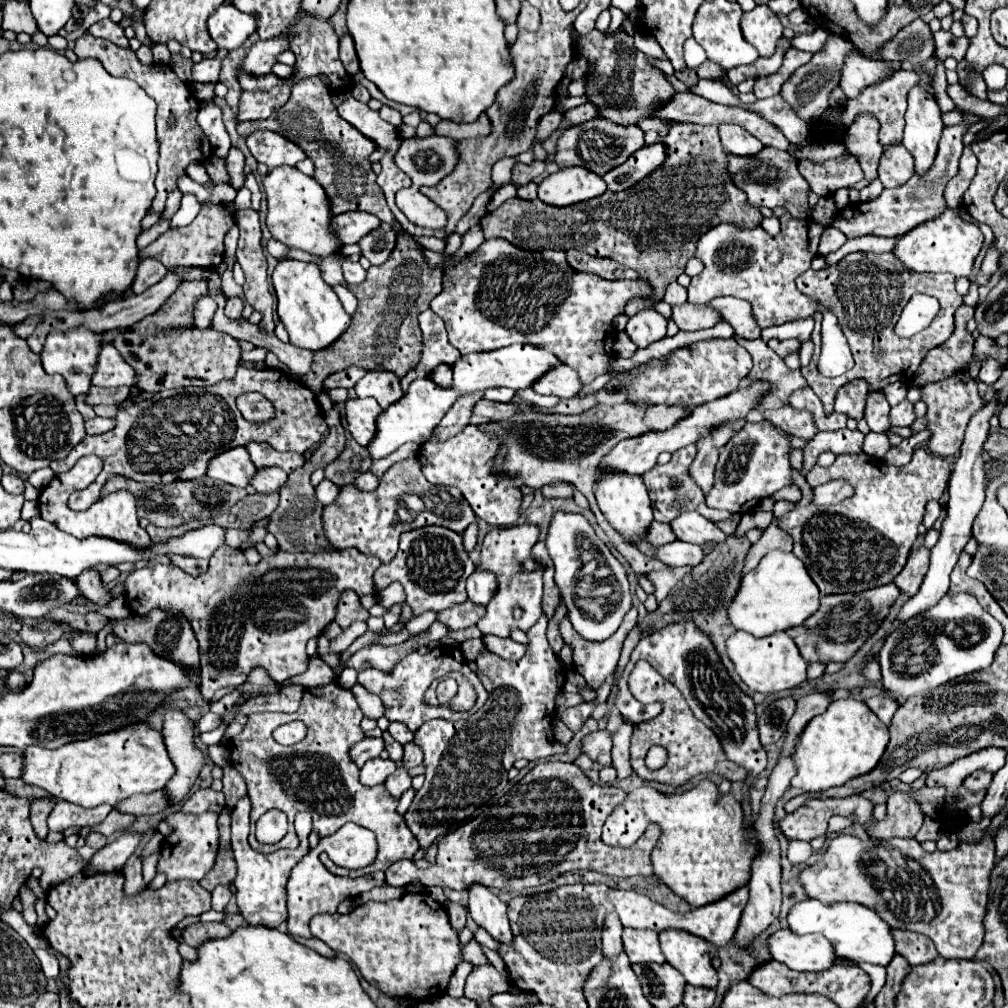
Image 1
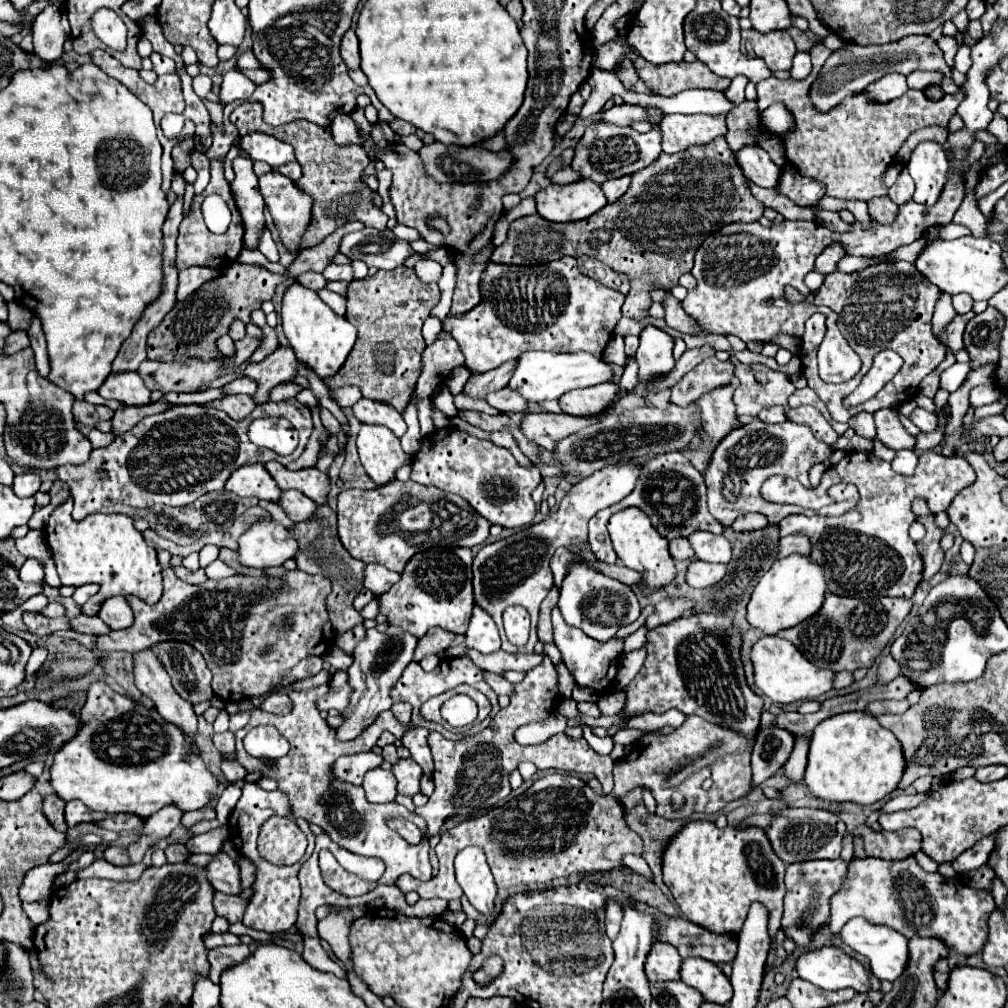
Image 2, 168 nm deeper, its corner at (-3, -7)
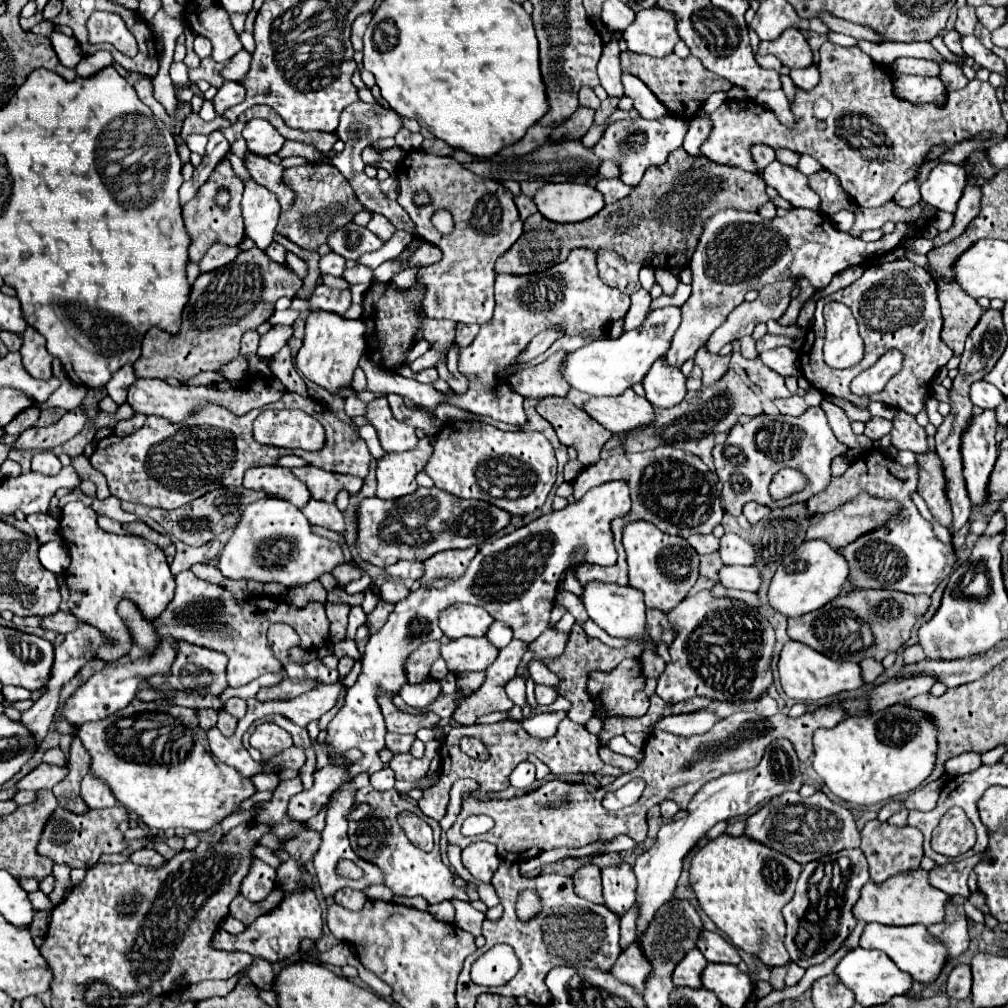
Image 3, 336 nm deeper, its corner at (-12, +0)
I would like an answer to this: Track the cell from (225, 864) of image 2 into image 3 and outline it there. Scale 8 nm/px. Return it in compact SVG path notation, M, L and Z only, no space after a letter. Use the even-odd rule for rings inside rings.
M256 858L250 862L250 870L240 884L240 892L248 900L262 900L272 890L274 876L276 876L276 870L266 862L262 862L260 858Z

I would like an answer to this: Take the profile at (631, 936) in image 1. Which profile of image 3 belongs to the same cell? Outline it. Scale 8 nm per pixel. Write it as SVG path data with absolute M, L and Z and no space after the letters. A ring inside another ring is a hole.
M692 948L674 968L672 972L672 982L676 986L690 986L690 988L700 988L700 972L704 970L708 962L704 960L702 952L698 948Z

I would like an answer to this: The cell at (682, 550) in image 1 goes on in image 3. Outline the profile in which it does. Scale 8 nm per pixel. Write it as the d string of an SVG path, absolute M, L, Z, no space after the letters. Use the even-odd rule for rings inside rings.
M722 566L718 578L726 588L740 588L746 592L756 592L760 586L760 574L752 566Z

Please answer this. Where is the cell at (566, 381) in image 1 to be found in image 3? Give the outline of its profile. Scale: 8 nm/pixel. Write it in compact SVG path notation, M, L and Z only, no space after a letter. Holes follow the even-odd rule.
M630 388L620 396L600 396L584 402L584 412L590 414L610 432L632 430L642 424L652 424L652 404Z

